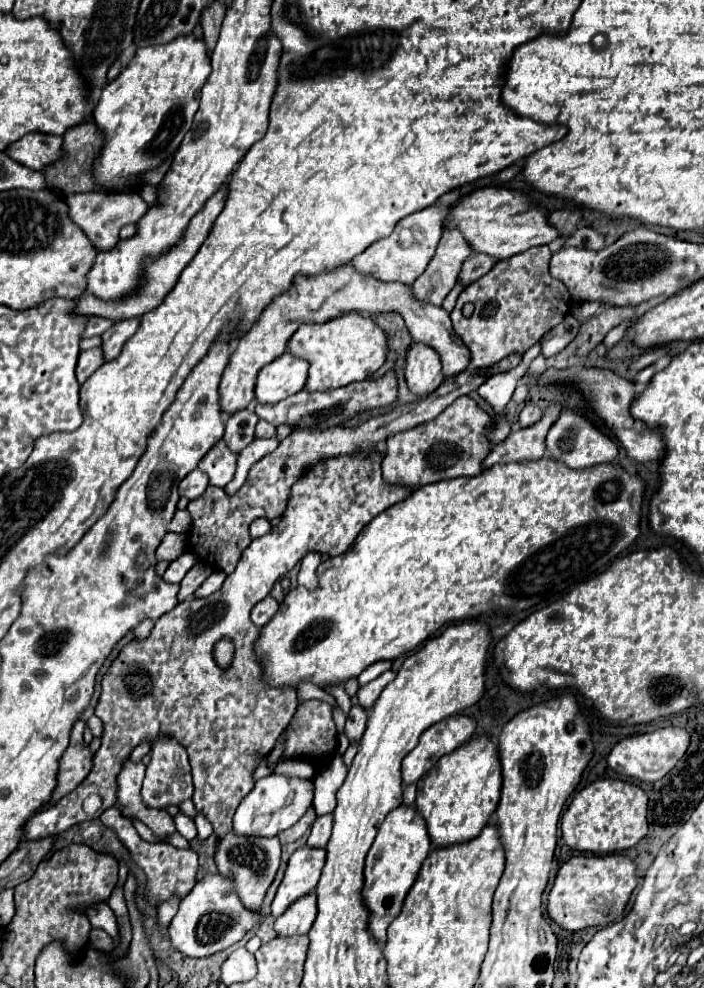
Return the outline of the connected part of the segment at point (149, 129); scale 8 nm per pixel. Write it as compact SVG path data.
M193 32L177 36L169 44L145 46L135 50L135 56L125 66L125 70L103 88L101 98L93 112L93 120L103 130L105 136L105 146L99 158L95 160L95 180L103 188L119 192L133 188L141 172L159 166L161 162L165 162L167 156L171 156L179 148L183 136L189 132L193 124L193 116L199 108L199 94L209 78L209 72L211 72L209 50L203 38L197 38Z

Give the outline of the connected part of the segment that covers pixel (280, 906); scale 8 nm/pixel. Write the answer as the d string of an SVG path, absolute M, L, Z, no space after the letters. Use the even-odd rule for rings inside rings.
M303 846L291 854L285 878L271 904L273 918L281 916L297 898L309 894L317 886L323 864L325 864L325 848Z

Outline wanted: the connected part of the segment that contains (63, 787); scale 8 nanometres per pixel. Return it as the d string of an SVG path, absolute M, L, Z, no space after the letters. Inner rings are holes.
M77 720L71 732L69 748L65 750L65 756L61 758L55 796L45 808L49 808L51 804L67 796L71 790L75 790L85 780L85 776L91 772L91 768L93 768L93 752L83 742L83 720Z

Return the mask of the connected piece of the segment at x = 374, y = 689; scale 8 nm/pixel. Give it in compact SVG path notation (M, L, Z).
M387 670L387 672L383 672L379 678L371 680L371 682L369 682L369 684L365 684L363 688L359 688L359 690L361 690L361 694L357 692L359 704L361 704L363 708L371 710L371 706L373 706L373 704L375 704L375 700L377 700L377 696L381 694L381 688L383 688L385 684L389 684L389 680L393 680L393 676L395 676L395 672Z

